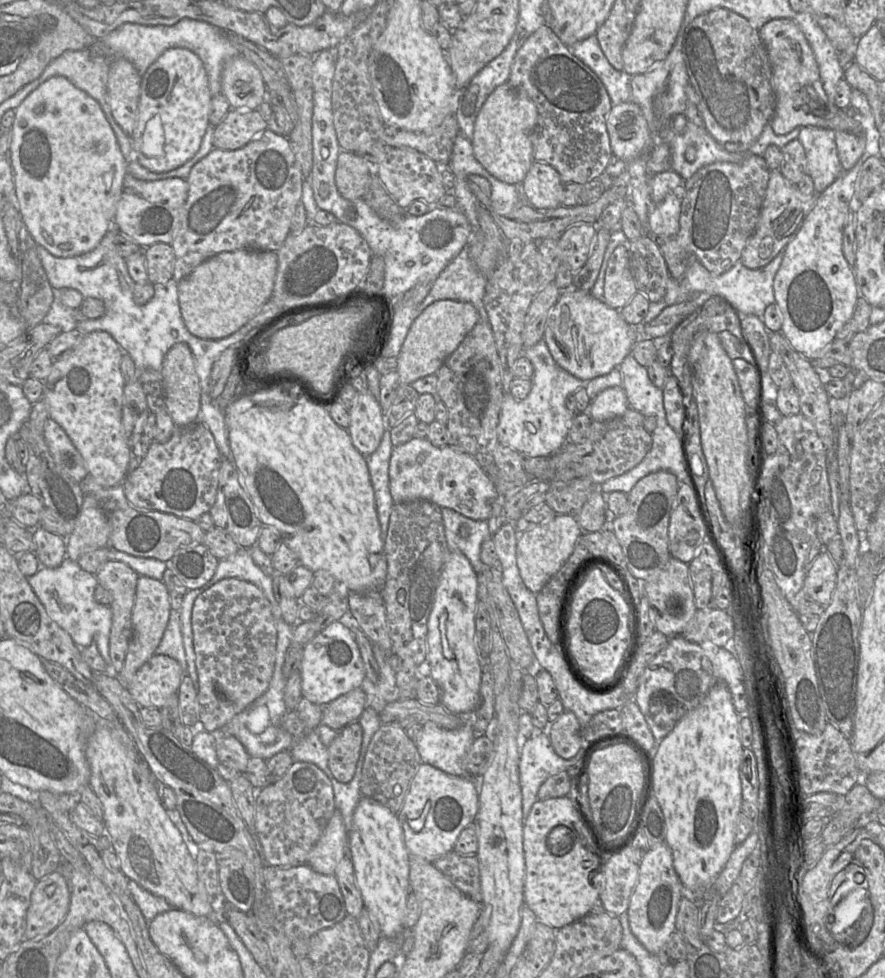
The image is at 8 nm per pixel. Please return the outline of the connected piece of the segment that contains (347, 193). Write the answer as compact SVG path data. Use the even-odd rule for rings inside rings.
M341 151L338 155L335 184L347 200L362 199L375 176L375 166L357 153Z

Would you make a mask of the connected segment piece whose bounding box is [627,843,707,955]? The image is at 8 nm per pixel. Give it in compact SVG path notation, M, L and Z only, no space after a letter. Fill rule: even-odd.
M666 843L650 848L639 864L637 884L631 894L627 909L629 927L637 940L652 954L657 955L670 935L675 931L679 901L682 897L700 902L707 890L687 891L673 867L672 851Z

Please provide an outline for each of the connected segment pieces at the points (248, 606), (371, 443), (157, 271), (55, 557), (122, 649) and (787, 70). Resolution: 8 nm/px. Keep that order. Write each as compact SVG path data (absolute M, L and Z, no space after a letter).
M224 578L196 598L192 629L199 684L199 726L206 732L217 733L269 686L277 641L271 604L253 583Z
M369 392L358 394L355 405L348 411L350 435L353 446L363 455L369 456L379 447L386 428L385 416L383 415L379 401Z
M155 243L144 249L149 282L165 284L173 277L174 250L171 244Z
M42 526L32 529L35 554L41 566L56 568L66 556L66 538L45 530Z
M108 560L95 576L98 585L112 594L109 655L112 666L118 674L124 666L132 637L132 612L139 574L120 561Z
M772 19L764 24L758 31L760 38L765 45L772 69L772 85L776 103L770 125L776 135L785 135L796 127L804 126L814 126L832 129L835 132L845 131L856 135L863 135L864 129L866 128L866 122L862 121L853 110L841 110L828 100L823 89L813 51L803 32L794 21L790 19Z

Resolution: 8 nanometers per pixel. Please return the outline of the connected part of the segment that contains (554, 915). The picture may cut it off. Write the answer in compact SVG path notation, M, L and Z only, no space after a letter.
M567 796L538 799L524 820L522 845L525 861L524 904L533 911L537 921L557 930L589 914L604 885L607 856L600 854L595 848L573 802Z

